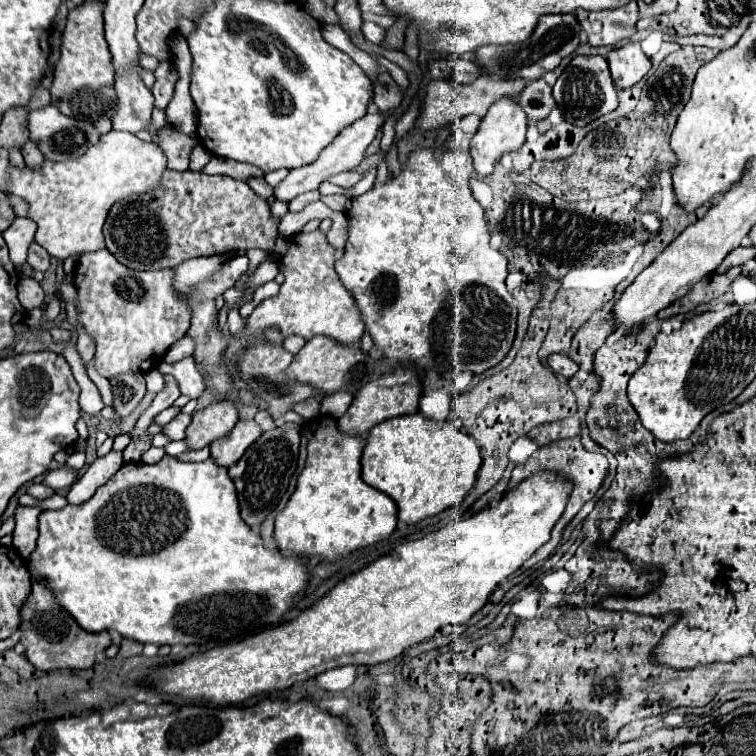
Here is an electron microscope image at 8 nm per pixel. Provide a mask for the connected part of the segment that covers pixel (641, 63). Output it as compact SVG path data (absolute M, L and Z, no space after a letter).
M627 42L621 48L613 48L607 56L607 62L617 88L637 84L651 68L651 60L645 56L639 42Z

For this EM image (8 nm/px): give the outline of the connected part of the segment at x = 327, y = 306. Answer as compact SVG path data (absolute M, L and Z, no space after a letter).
M299 232L289 238L289 252L279 258L279 270L285 274L285 282L281 284L281 292L273 298L265 298L253 314L247 318L249 334L263 334L265 328L277 326L283 336L299 334L305 340L311 340L317 334L329 336L341 344L353 346L365 332L361 310L349 290L341 284L335 262L343 256L343 250L331 248L325 234L315 232Z

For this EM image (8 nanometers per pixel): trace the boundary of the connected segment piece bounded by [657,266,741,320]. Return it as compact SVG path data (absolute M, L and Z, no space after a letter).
M737 266L737 268L731 268L731 270L727 270L727 272L723 272L723 274L711 274L711 276L707 276L707 278L703 278L701 282L697 282L683 298L679 298L679 300L675 300L673 304L669 304L665 310L661 310L657 316L661 318L661 320L665 320L665 318L671 318L671 316L675 316L675 314L685 314L685 312L689 312L689 310L693 310L693 308L697 308L699 304L705 304L705 302L709 302L709 300L715 300L715 298L719 298L719 296L723 296L725 294L725 290L731 286L731 282L735 280L735 278L739 278L741 276L741 266Z

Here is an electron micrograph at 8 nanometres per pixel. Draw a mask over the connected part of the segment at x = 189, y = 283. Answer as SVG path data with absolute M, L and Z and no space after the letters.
M209 256L209 258L191 258L175 268L175 288L183 294L187 294L195 284L203 282L207 276L217 272L221 264L225 262L225 256Z

